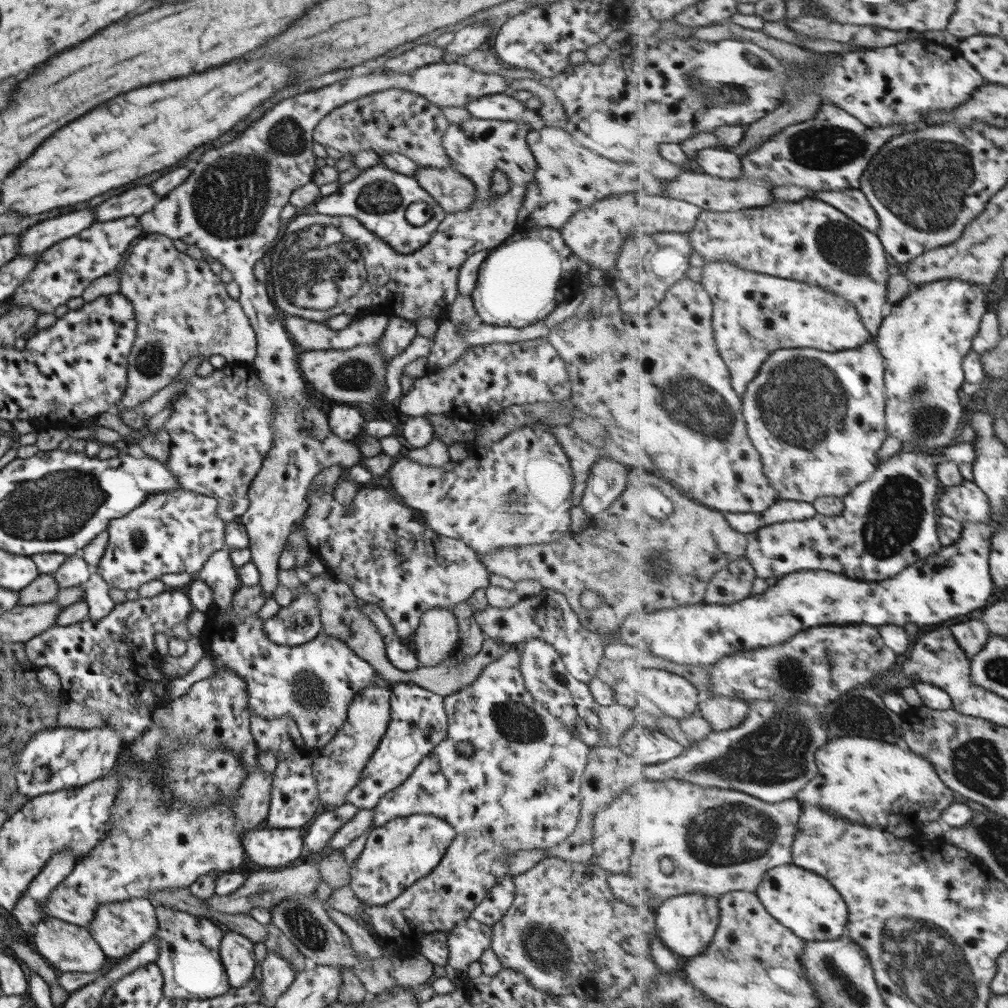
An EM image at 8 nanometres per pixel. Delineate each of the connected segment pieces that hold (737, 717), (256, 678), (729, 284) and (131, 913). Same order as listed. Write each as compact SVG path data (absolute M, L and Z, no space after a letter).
M719 696L719 698L702 699L698 707L705 719L711 723L713 731L737 728L749 716L749 704L740 699Z
M227 547L210 554L203 563L201 570L198 570L193 578L202 580L207 586L211 587L212 603L204 612L207 616L206 624L198 636L205 655L211 655L215 661L215 672L221 669L229 669L232 673L237 674L237 678L241 678L241 682L245 682L245 694L247 694L247 710L248 714L265 718L265 720L273 720L273 718L289 718L291 722L295 722L295 726L301 735L303 743L311 748L311 750L322 749L327 746L327 742L333 738L339 728L343 726L343 722L347 720L347 710L351 706L351 700L355 698L355 694L359 694L365 690L367 686L387 686L390 688L392 684L383 680L370 665L362 658L359 658L344 642L338 638L329 636L319 631L315 638L307 642L300 643L297 647L287 647L283 645L273 644L262 631L263 619L259 619L256 615L249 618L237 618L230 614L231 597L239 588L239 579L237 578L236 567L232 565L229 558Z
M729 261L704 264L701 283L714 299L715 339L723 360L730 367L734 389L739 395L747 392L748 386L758 376L763 363L777 350L815 348L815 350L839 352L859 349L874 338L862 321L858 307L842 295L835 294L833 290L824 290L822 286L749 271Z
M130 898L99 905L92 921L86 924L91 938L107 958L127 958L143 943L147 942L158 929L158 921L147 898Z

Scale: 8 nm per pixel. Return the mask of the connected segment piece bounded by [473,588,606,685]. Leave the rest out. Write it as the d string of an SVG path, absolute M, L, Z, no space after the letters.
M542 588L539 594L521 598L517 604L513 604L509 608L493 608L489 606L481 611L476 611L473 614L474 619L479 625L485 638L501 639L507 646L519 646L526 640L531 640L532 638L537 638L550 644L559 655L559 658L561 659L563 666L567 669L567 672L575 681L587 685L589 684L589 680L604 673L606 666L602 657L604 648L602 635L584 629L579 624L578 618L574 615L574 612L570 609L570 606L566 601L566 598L560 592Z

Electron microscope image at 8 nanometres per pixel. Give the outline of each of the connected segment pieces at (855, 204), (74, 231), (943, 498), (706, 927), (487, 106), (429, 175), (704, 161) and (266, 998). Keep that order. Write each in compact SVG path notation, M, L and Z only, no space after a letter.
M845 189L843 192L815 192L813 198L819 198L819 200L837 207L838 210L866 227L873 234L878 234L879 228L881 228L875 208L861 189Z
M77 210L41 221L20 234L16 255L37 255L65 238L77 235L93 222L93 210Z
M964 480L959 486L945 487L937 502L939 513L960 523L989 522L992 515L989 495L974 481Z
M680 894L656 908L656 935L678 956L693 958L706 952L714 941L721 920L721 898L706 894Z
M504 92L485 95L468 102L465 106L473 119L483 120L520 120L534 130L536 122L541 121L535 110L525 107L523 102L506 95Z
M420 167L413 178L445 215L465 211L475 201L476 188L473 183L450 167Z
M711 147L698 152L695 159L702 170L725 180L735 180L744 174L742 159L734 151Z
M267 950L267 955L259 966L258 974L261 984L259 1002L262 1005L271 1006L277 997L287 990L295 972L287 961L283 961L279 955Z

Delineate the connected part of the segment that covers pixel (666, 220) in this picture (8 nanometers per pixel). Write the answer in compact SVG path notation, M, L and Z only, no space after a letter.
M641 190L597 200L575 212L559 230L563 243L579 260L607 274L627 236L665 232L690 233L698 225L703 212L704 208L694 203L665 198L663 195L647 195Z

